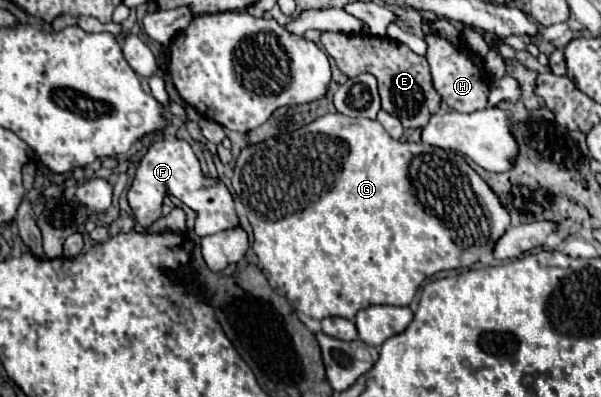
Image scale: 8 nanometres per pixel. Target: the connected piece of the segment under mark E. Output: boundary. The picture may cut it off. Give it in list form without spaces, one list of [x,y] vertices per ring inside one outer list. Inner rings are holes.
[[[322,31],[320,41],[324,45],[324,51],[336,61],[336,67],[346,77],[370,73],[378,79],[382,109],[390,115],[396,115],[404,127],[420,129],[428,123],[428,117],[438,111],[440,95],[432,87],[428,61],[426,57],[416,55],[404,43],[398,43],[390,37],[372,37],[364,33],[334,33],[334,31]]]

